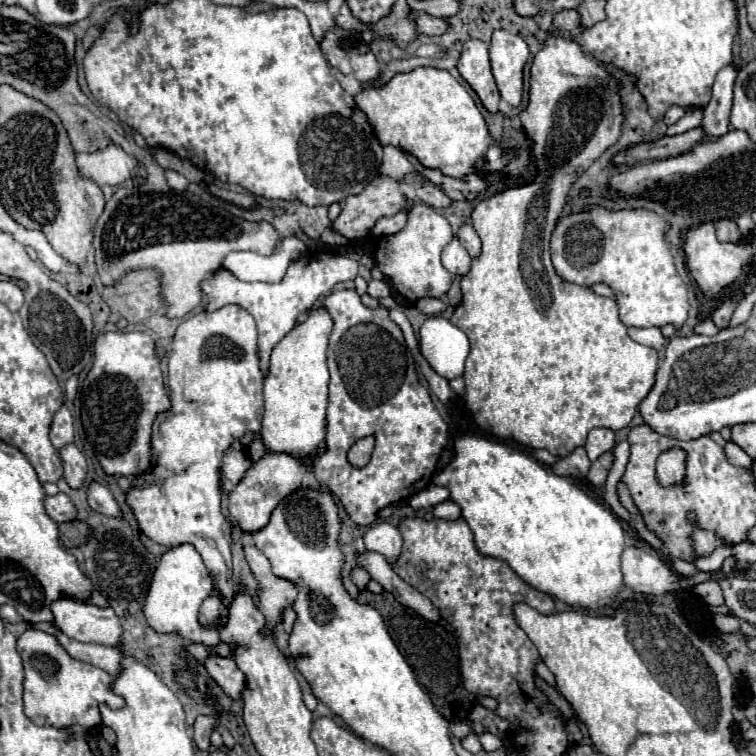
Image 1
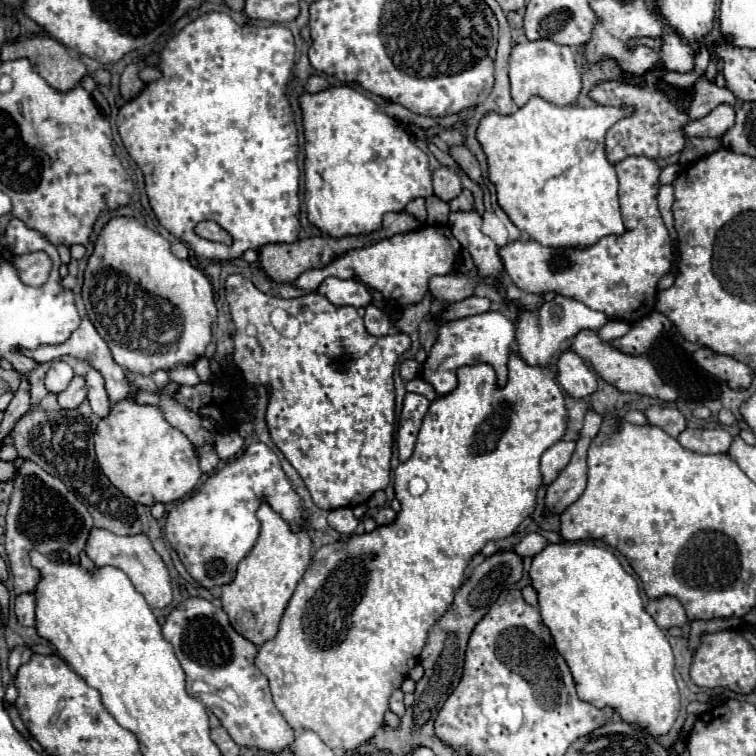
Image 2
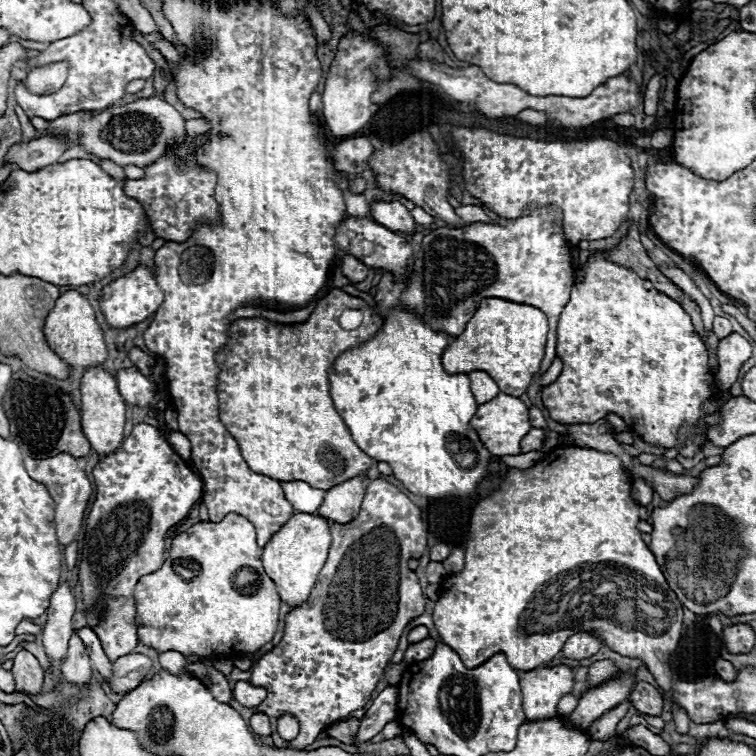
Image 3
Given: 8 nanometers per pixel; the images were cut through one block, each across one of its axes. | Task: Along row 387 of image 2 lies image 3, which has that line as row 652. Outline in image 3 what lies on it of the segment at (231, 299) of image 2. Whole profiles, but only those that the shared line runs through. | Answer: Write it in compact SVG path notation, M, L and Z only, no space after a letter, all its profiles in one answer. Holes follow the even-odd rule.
M376 478L368 484L360 506L360 514L352 522L332 524L330 554L322 572L318 574L318 580L308 600L286 614L282 640L252 664L250 684L268 690L266 700L258 704L254 710L264 712L270 718L270 736L278 748L306 748L318 738L318 734L328 730L328 726L348 718L350 712L364 708L382 676L388 678L390 686L398 684L398 678L402 676L404 668L400 664L388 666L388 662L398 646L402 630L408 626L408 622L412 622L424 612L426 600L416 574L408 568L408 562L424 554L426 536L428 530L422 524L420 508L414 506L406 494L402 494L394 484L386 482L384 478ZM284 712L294 714L300 722L300 734L296 736L296 740L290 742L282 740L276 732L276 722Z

